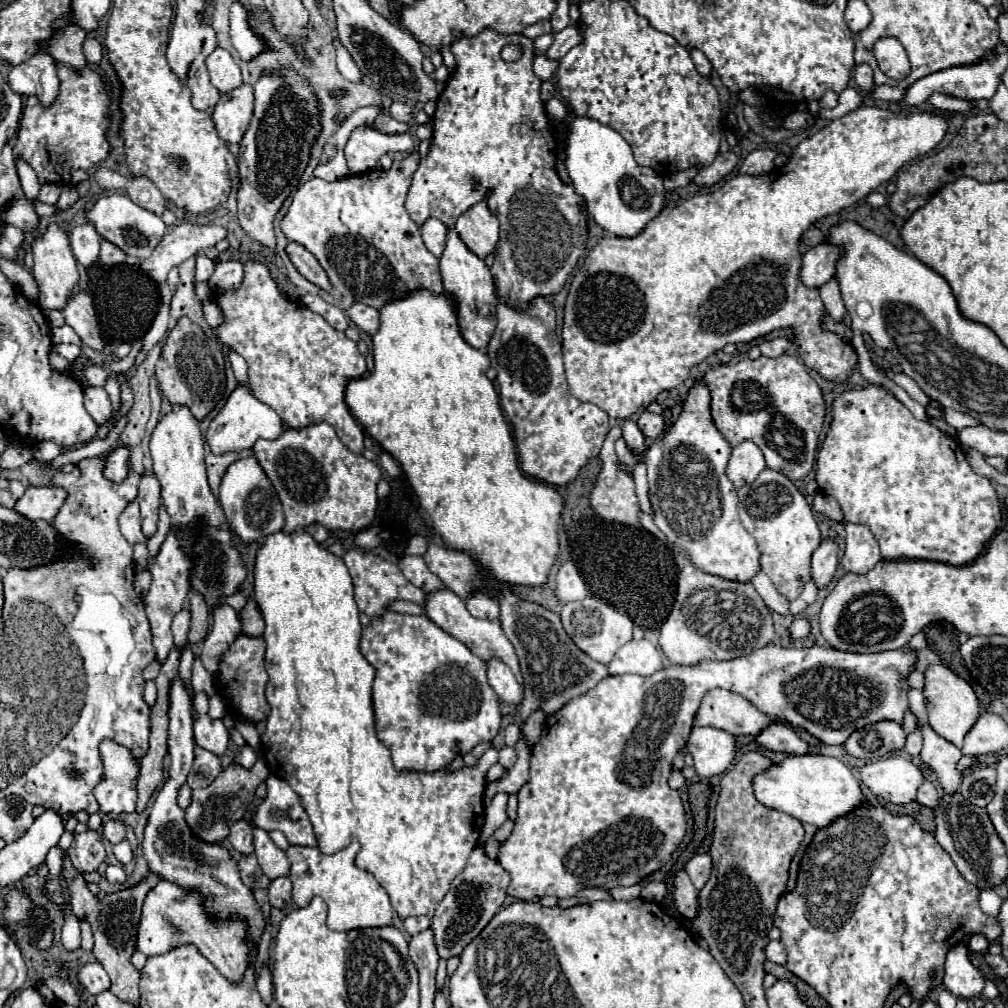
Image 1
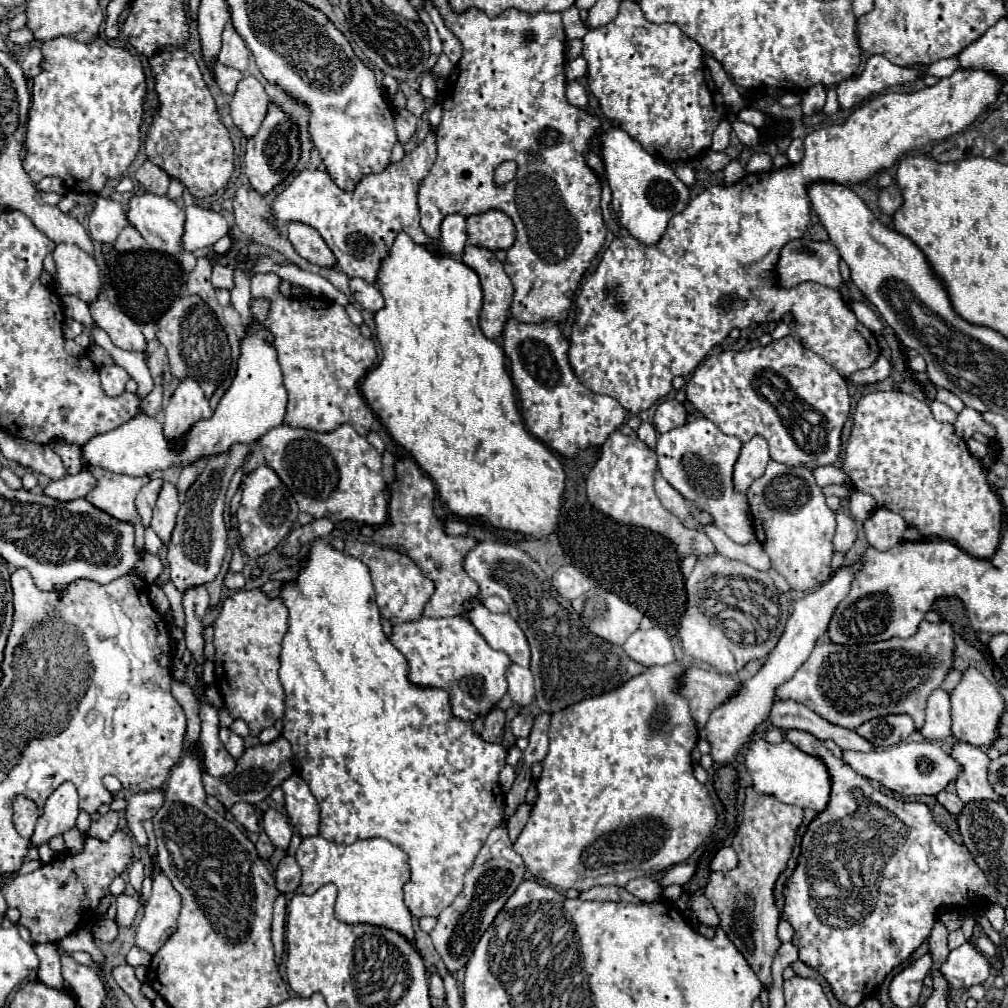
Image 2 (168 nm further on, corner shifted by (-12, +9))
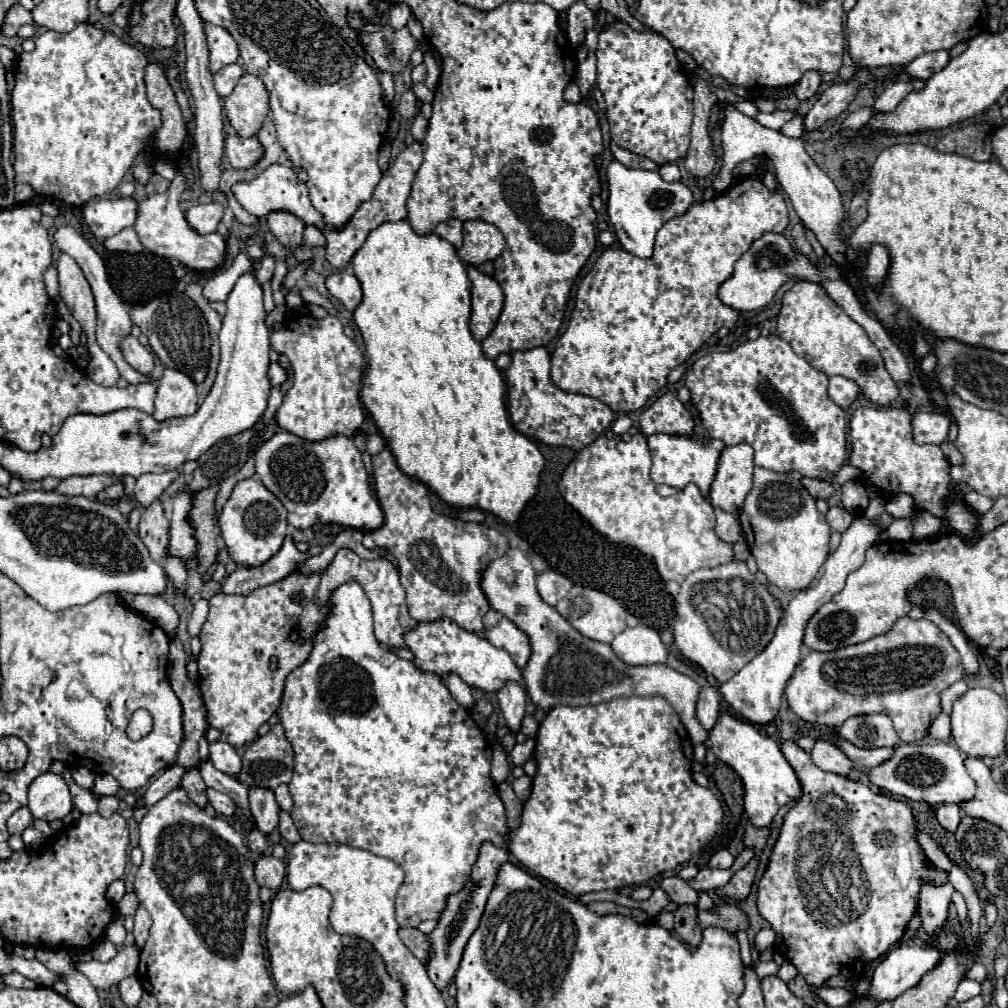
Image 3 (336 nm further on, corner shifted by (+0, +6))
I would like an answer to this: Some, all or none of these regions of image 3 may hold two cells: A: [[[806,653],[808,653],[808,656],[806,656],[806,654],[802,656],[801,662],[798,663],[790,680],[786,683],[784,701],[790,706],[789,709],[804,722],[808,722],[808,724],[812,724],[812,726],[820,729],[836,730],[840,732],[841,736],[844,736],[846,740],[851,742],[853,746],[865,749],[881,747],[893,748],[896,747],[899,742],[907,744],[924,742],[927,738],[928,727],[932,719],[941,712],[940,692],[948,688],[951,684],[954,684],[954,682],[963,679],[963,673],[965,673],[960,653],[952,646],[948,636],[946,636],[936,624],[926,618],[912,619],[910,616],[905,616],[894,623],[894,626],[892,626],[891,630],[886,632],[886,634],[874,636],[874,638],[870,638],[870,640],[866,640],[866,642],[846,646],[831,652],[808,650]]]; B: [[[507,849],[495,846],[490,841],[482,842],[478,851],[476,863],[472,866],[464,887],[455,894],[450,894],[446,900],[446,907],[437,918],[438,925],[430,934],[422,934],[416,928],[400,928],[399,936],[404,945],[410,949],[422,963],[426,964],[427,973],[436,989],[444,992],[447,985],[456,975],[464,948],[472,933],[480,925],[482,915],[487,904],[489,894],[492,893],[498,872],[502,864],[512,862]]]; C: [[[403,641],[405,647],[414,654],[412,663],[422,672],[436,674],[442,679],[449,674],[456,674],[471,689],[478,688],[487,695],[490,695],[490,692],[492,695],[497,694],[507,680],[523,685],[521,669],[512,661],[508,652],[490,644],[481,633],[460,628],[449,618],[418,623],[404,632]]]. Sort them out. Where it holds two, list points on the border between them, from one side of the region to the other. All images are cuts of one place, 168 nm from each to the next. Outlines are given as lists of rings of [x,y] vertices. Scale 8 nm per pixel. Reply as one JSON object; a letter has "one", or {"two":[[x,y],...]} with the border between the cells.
{"A":{"two":[[836,730],[849,717],[868,713],[885,713],[891,719],[893,728],[900,741]]},"B":{"two":[[427,935],[429,952],[426,963]]},"C":"one"}

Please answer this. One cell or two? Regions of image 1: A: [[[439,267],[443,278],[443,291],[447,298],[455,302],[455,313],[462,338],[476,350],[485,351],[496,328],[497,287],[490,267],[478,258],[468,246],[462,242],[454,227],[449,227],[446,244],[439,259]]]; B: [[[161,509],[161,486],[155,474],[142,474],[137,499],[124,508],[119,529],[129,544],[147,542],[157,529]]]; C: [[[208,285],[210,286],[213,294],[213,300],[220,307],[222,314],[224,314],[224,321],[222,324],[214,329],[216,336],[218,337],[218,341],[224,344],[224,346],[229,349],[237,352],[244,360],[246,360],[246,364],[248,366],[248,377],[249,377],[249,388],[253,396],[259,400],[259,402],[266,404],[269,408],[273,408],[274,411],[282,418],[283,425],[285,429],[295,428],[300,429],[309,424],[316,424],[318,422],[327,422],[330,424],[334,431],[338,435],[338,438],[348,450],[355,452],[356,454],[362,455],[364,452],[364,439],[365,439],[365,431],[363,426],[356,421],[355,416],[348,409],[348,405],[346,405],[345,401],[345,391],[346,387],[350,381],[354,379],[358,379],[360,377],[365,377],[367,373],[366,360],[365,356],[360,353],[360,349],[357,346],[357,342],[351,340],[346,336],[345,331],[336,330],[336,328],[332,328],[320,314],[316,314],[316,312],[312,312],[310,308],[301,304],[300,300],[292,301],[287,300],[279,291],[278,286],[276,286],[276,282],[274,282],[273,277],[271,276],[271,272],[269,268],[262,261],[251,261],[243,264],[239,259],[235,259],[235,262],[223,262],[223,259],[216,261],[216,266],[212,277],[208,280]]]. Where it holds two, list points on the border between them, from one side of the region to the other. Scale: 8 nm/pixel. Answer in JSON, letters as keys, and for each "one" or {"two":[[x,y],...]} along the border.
{"A":"one","B":{"two":[[137,499],[140,510],[140,528],[148,537]]},"C":{"two":[[243,264],[242,276],[237,286],[214,293]]}}

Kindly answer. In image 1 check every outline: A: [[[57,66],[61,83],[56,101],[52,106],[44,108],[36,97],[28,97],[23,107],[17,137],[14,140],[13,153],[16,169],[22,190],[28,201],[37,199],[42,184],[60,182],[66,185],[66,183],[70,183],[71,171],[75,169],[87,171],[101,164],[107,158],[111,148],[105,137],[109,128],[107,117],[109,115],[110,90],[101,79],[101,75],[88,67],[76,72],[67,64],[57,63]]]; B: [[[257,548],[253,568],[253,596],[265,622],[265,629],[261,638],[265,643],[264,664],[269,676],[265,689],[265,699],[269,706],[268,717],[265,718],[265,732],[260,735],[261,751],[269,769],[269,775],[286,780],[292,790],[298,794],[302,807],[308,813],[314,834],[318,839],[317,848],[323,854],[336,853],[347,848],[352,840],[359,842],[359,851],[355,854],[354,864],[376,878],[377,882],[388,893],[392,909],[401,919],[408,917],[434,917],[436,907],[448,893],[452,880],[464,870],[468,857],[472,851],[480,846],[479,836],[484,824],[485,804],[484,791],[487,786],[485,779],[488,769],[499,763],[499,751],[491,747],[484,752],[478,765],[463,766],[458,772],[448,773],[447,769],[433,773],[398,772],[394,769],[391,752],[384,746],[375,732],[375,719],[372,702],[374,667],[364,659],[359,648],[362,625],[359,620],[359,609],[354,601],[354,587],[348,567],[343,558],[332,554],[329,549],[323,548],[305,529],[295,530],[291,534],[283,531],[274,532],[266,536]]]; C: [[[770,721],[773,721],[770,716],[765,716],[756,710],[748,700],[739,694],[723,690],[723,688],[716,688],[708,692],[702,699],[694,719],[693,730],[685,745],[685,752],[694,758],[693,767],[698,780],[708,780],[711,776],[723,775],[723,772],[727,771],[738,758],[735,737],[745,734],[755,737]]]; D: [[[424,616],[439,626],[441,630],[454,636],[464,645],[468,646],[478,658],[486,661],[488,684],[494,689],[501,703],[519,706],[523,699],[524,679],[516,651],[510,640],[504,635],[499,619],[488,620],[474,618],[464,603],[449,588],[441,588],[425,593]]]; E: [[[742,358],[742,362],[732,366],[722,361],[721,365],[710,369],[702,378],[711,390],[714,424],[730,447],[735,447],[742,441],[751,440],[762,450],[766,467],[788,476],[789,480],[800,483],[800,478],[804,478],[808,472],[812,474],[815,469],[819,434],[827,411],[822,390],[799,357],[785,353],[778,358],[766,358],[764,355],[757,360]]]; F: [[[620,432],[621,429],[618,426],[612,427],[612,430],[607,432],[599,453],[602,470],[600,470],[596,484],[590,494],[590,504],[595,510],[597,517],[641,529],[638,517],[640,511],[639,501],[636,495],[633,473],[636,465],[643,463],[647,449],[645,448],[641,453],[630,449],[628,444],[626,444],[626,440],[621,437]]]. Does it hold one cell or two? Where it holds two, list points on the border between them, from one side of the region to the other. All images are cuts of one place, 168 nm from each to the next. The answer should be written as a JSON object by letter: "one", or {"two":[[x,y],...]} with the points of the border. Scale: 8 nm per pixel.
{"A":{"two":[[15,159],[21,157],[32,168],[42,183]]},"B":"one","C":{"two":[[694,726],[712,725],[729,732],[734,737]]},"D":{"two":[[486,661],[492,656],[501,659],[510,668],[515,680],[521,686]]},"E":"one","F":{"two":[[621,437],[614,443],[613,447],[618,464],[632,477]]}}

